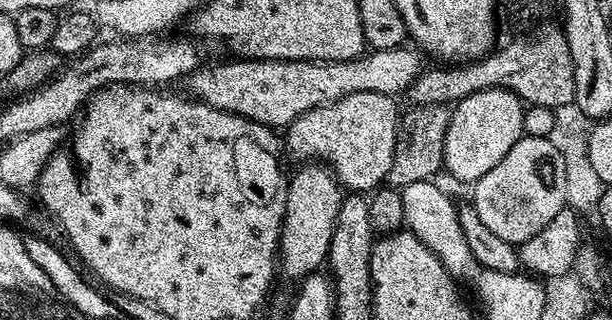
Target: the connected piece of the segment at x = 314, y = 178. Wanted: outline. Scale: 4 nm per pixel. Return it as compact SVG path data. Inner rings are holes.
M304 164L300 171L295 175L294 173L288 180L288 195L286 196L286 212L284 213L284 223L280 229L280 245L278 247L278 270L281 275L285 274L288 278L296 278L295 280L303 280L308 277L309 274L317 271L320 266L325 265L328 257L328 249L330 248L330 240L334 236L334 228L336 227L336 221L338 220L338 208L342 204L342 200L345 196L345 191L342 189L339 182L336 181L336 175L328 169L324 164Z

